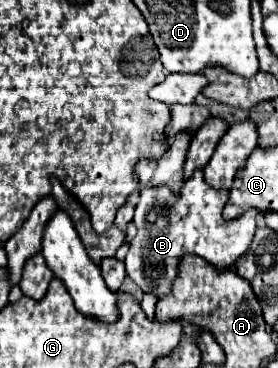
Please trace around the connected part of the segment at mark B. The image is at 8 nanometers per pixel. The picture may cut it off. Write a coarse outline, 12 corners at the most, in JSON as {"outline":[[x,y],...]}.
{"outline":[[196,168],[180,194],[140,190],[124,260],[144,292],[168,294],[176,264],[218,270],[252,242],[258,210],[222,216],[228,192]]}

